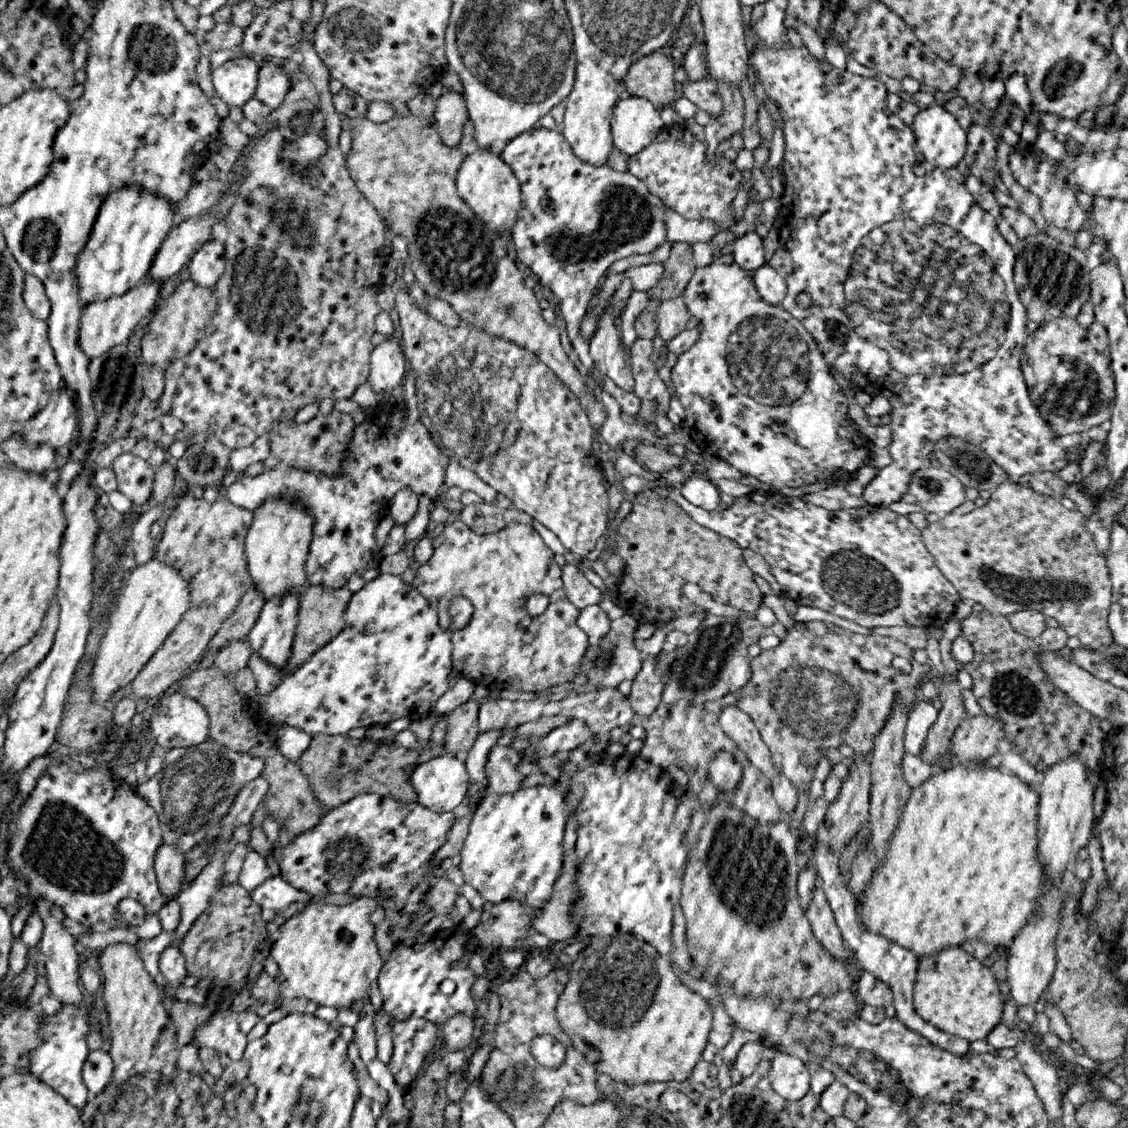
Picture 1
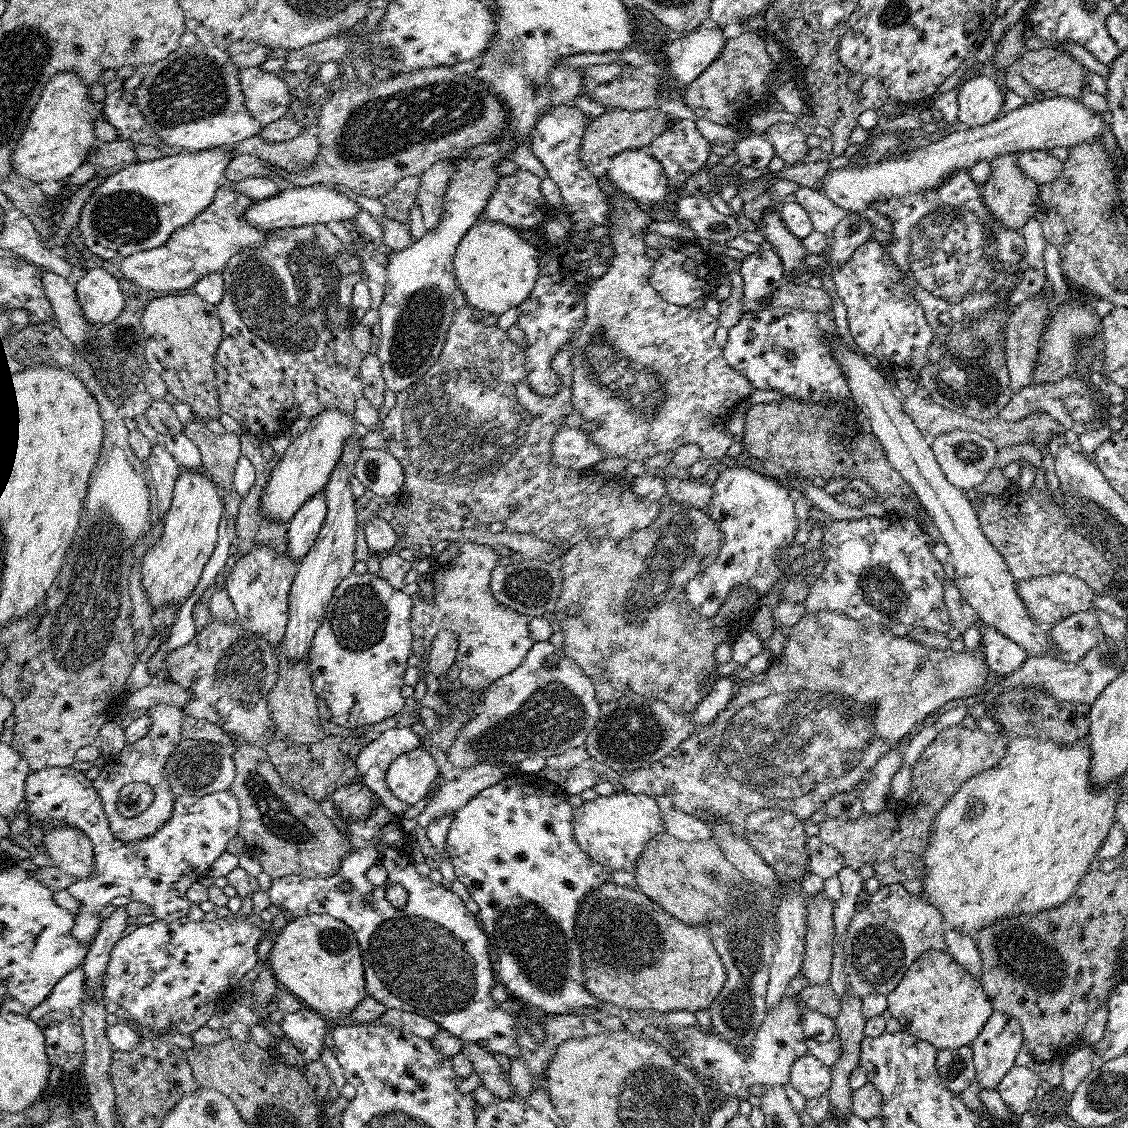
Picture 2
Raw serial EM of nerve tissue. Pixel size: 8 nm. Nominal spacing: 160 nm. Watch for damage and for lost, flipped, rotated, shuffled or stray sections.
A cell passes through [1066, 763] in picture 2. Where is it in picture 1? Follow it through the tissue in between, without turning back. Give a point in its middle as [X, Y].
[966, 854]

